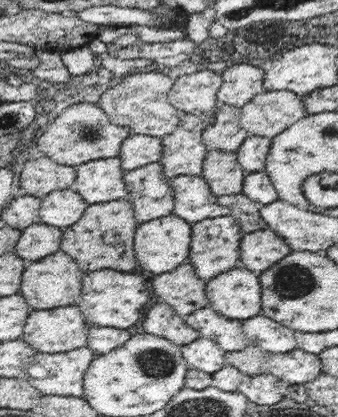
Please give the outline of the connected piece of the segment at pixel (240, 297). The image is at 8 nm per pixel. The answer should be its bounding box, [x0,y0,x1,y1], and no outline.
[206,269,261,322]

